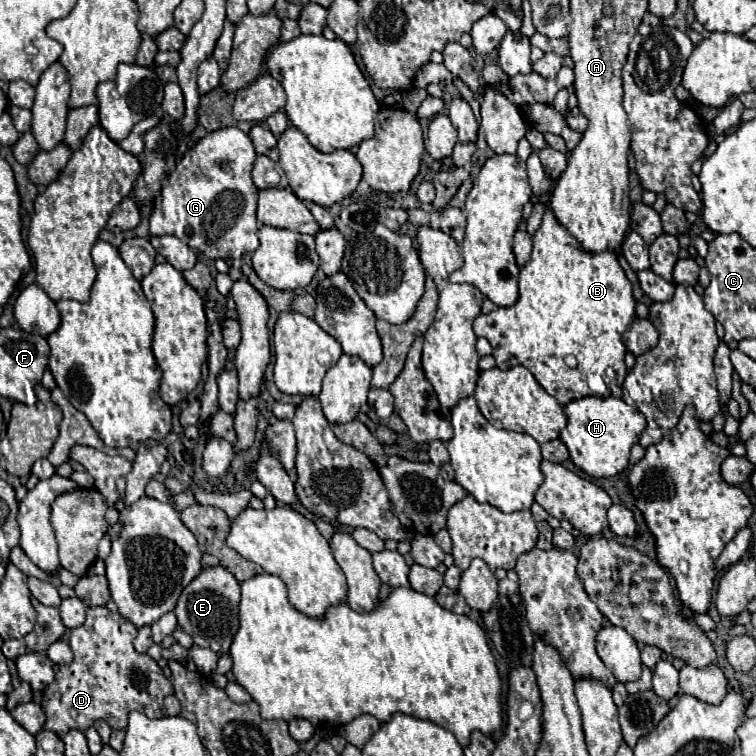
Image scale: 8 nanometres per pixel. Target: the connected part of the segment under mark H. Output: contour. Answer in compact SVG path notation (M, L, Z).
M590 395L570 401L564 407L564 413L568 417L568 435L560 437L570 451L572 463L580 471L584 471L590 477L614 477L628 467L630 449L634 443L638 443L642 431L646 429L646 417L638 409L626 405L618 397Z

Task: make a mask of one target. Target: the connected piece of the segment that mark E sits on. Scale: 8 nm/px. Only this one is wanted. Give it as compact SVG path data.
M218 565L202 569L202 573L182 591L174 613L178 617L178 625L194 639L196 645L222 655L230 651L232 637L238 631L238 603L240 585L236 577L228 569Z

